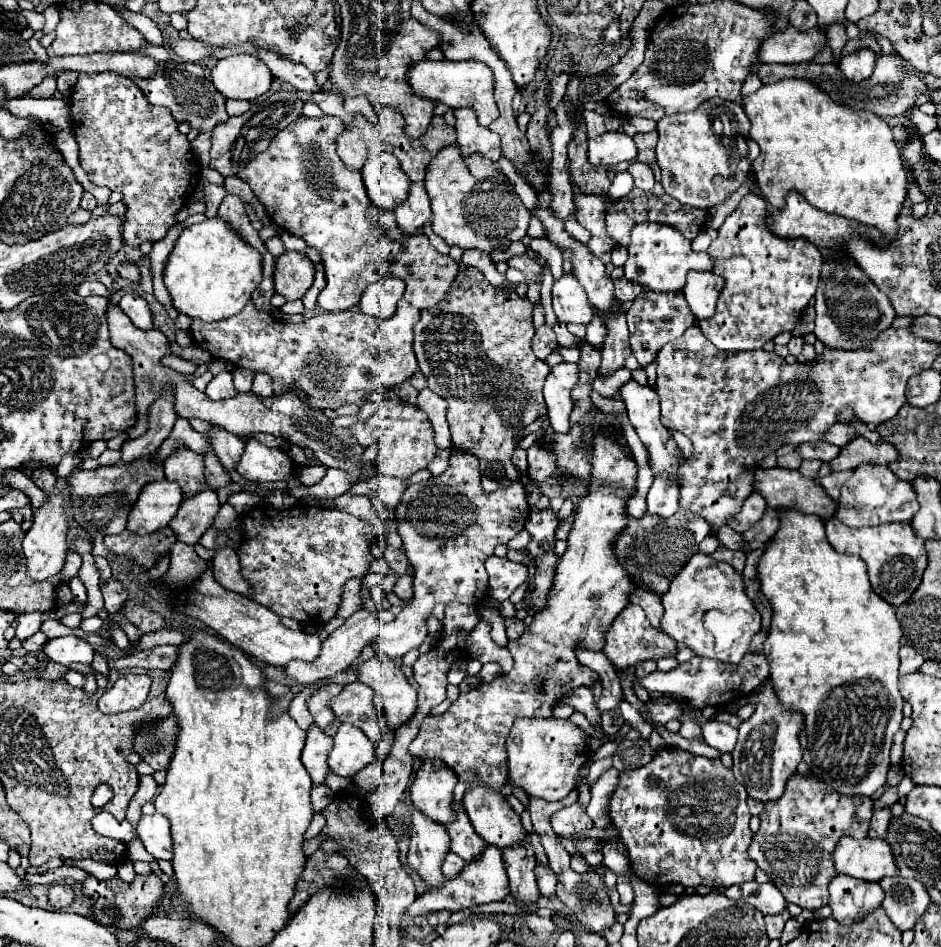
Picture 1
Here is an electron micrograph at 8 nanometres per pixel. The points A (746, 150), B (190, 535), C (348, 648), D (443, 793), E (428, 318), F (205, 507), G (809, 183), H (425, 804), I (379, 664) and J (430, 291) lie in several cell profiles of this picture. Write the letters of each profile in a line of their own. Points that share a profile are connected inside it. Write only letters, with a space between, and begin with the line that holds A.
A
B F
C
D H
E
G
I
J

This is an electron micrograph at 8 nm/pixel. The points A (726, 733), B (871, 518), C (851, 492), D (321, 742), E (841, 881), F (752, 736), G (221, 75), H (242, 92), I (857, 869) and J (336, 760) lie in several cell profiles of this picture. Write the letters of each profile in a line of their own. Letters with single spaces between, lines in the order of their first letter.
A
B C
D
E
F
G H
I
J

